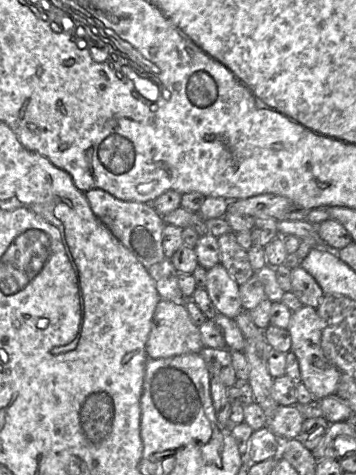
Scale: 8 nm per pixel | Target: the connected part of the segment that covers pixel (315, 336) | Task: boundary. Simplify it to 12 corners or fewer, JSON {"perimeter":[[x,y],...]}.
{"perimeter":[[316,308],[292,312],[287,328],[301,382],[321,400],[340,374],[321,348]]}

